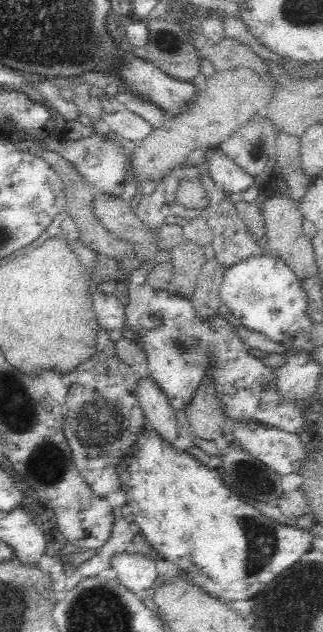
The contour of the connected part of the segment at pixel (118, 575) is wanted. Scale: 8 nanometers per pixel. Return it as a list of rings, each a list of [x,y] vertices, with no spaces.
[[[115,554],[110,568],[115,570],[115,579],[131,592],[145,592],[157,576],[153,559],[141,554]]]

